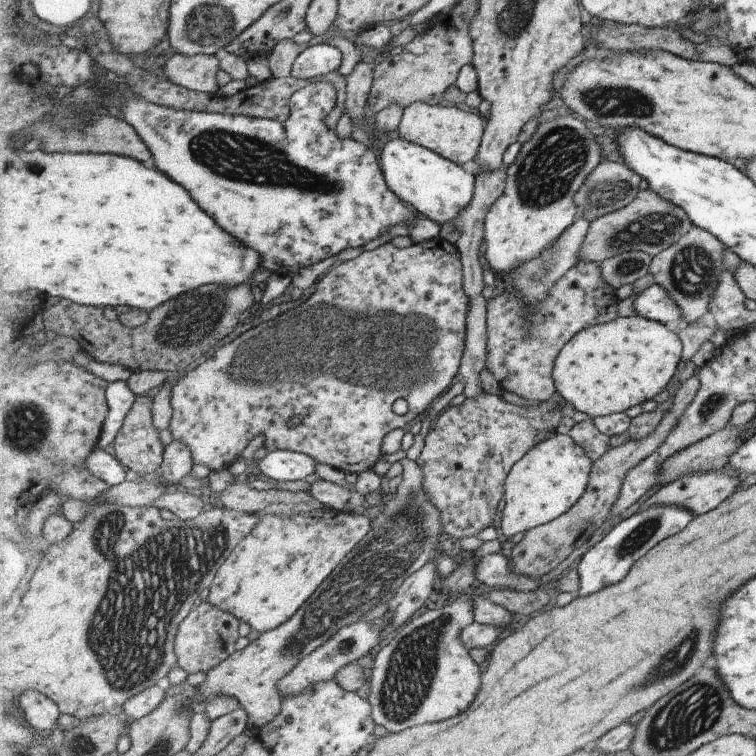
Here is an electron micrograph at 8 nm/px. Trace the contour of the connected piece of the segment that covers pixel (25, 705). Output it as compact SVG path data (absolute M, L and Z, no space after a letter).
M33 690L23 692L23 696L20 696L20 704L25 714L24 726L21 729L51 730L61 716L59 706L40 692Z

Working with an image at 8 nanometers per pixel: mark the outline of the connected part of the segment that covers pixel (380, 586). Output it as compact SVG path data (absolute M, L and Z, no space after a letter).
M404 457L397 461L403 472L401 473L401 482L393 495L393 499L385 503L379 510L378 517L372 522L369 534L365 536L349 556L339 564L331 576L319 588L307 603L301 607L295 616L285 622L283 626L275 628L261 634L257 639L251 641L244 649L237 650L233 656L213 668L206 674L206 678L201 684L197 685L195 692L200 698L200 702L187 698L187 708L177 708L177 710L189 710L191 716L197 714L211 702L215 695L231 696L241 702L241 708L245 708L250 730L263 728L269 722L273 722L281 714L281 697L277 682L281 682L283 676L287 676L293 668L301 664L301 660L309 654L313 654L317 648L323 646L325 642L331 640L343 627L357 623L361 620L371 608L375 608L383 598L389 594L383 592L396 593L403 583L413 574L419 572L429 561L438 556L439 547L442 543L441 530L444 530L441 524L441 512L433 504L433 500L427 496L427 490L423 486L423 468L415 460L409 460Z

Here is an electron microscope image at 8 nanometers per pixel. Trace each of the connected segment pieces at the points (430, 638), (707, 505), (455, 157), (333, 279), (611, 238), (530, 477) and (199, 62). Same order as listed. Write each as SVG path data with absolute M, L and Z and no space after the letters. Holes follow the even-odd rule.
M463 593L456 601L447 602L442 608L435 608L435 610L429 608L423 614L415 616L395 633L389 644L378 652L374 659L372 677L369 679L371 688L368 697L376 724L385 727L388 732L401 732L417 724L427 724L427 722L431 724L431 722L453 718L469 708L469 704L475 700L481 686L481 668L473 660L470 650L463 646L461 634L465 628L475 622L475 612L473 612L475 596L477 595Z
M724 469L698 475L685 474L647 498L636 513L651 506L681 506L695 510L697 514L705 514L717 508L733 492L737 492L737 488L741 486L737 478L739 474Z
M416 102L404 109L398 131L409 142L414 142L433 150L457 164L467 164L480 154L487 121L484 117L455 106L431 105Z
M433 238L423 242L413 242L408 247L397 248L391 242L385 242L381 244L379 248L373 249L371 251L363 251L361 256L357 256L353 260L338 261L337 264L327 273L324 277L318 280L315 290L311 296L304 303L299 304L295 308L289 309L289 311L278 315L274 320L267 321L264 323L259 323L257 326L250 328L248 331L240 332L237 338L231 342L227 343L227 346L223 345L223 348L219 348L213 356L206 358L199 366L195 367L193 370L189 371L187 376L182 376L181 380L175 384L175 388L171 390L171 406L173 406L173 420L171 420L171 426L169 429L172 433L172 438L174 440L181 440L185 442L189 448L191 448L192 457L194 464L201 464L207 466L210 472L213 470L223 470L223 468L228 468L228 466L241 456L241 452L249 446L249 442L255 438L257 435L262 435L265 440L263 441L262 448L260 452L275 452L275 450L290 450L297 451L301 453L307 453L309 456L313 456L319 463L328 464L334 468L342 470L344 473L355 472L356 474L364 475L368 470L371 470L379 459L381 458L382 443L384 442L385 436L387 436L393 430L399 428L405 428L411 420L417 420L417 416L425 416L429 412L430 408L433 408L433 404L437 404L437 400L441 400L441 396L445 396L445 393L449 392L449 388L453 388L453 384L457 383L457 376L461 376L461 365L462 360L465 356L465 342L467 340L467 328L469 328L469 304L471 304L471 298L467 296L465 292L465 265L463 260L461 260L461 251L457 248L457 242L451 244L447 240L438 238ZM293 418L302 418L301 424L299 426L291 426L291 420Z
M651 187L639 191L639 194L625 208L596 218L583 240L580 262L603 264L613 256L621 256L629 251L642 251L655 257L679 242L694 227L687 212L673 202L665 200L661 194L653 192Z
M556 432L550 435L509 472L504 494L505 505L497 523L501 537L510 539L515 534L527 532L565 514L585 494L591 470L593 460L571 436Z
M176 52L164 66L164 76L175 84L201 91L204 93L218 93L218 74L221 71L221 55L197 54L185 56Z

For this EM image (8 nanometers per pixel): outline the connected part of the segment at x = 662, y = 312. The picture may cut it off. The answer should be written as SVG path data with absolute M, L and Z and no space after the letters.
M653 283L643 294L639 294L634 301L634 308L637 314L663 324L683 320L683 310L659 283Z

